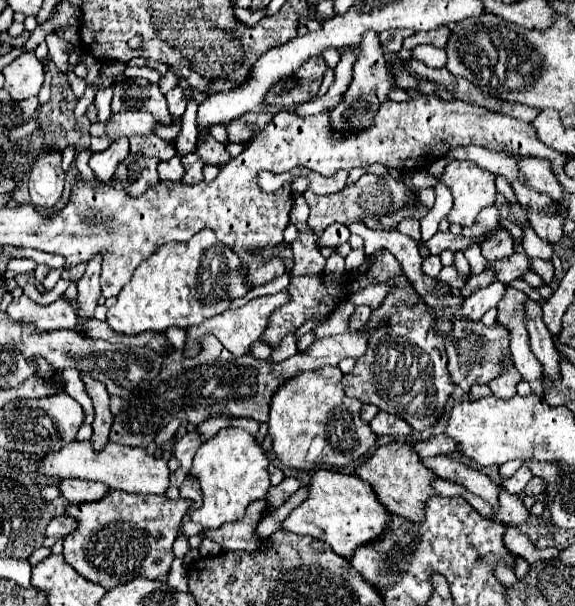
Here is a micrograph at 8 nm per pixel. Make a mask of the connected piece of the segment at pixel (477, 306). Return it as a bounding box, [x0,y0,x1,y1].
[430,281,506,321]

